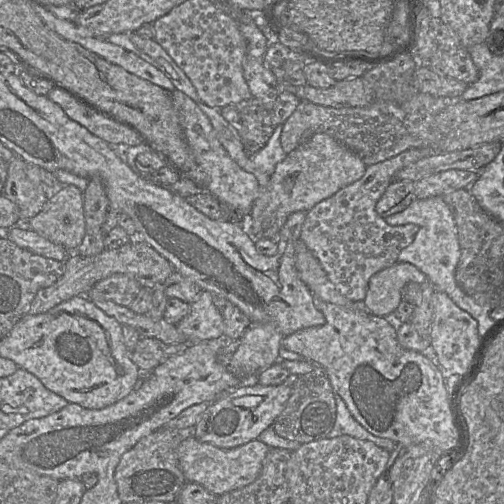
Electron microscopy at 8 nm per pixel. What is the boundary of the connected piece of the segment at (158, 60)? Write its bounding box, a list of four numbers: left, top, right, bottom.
[107,32,201,104]

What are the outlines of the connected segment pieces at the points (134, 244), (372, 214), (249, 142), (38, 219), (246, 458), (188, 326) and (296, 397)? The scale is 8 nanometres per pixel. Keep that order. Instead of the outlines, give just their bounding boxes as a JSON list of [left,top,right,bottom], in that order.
[[27,239,174,314],[299,148,430,301],[220,97,276,156],[25,184,86,254],[177,437,270,496],[176,291,224,342],[272,366,336,444]]

